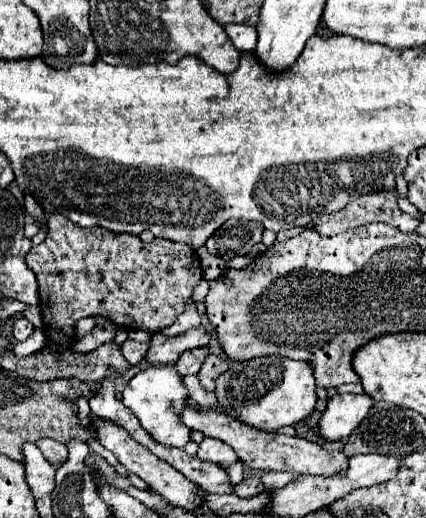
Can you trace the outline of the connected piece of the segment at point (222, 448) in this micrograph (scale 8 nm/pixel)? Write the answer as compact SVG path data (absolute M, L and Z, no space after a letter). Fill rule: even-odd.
M205 437L203 443L199 445L197 457L201 457L201 461L215 463L215 465L219 465L223 469L227 469L229 465L233 465L233 463L239 461L239 457L235 455L235 451L227 443L219 443L217 439L209 439L209 437Z

